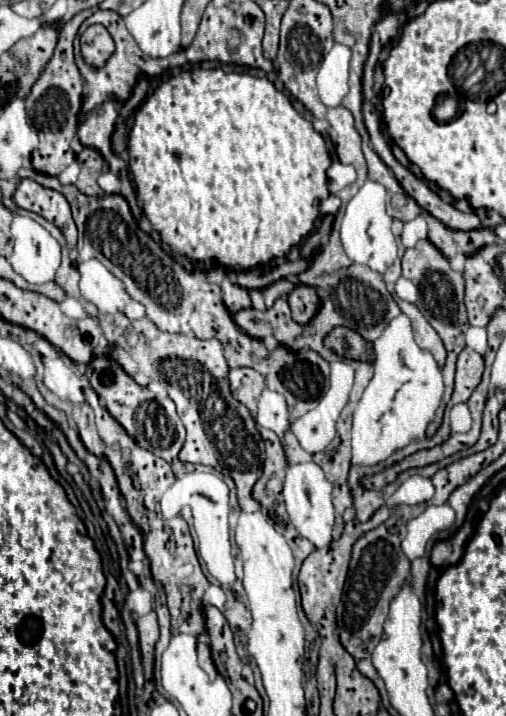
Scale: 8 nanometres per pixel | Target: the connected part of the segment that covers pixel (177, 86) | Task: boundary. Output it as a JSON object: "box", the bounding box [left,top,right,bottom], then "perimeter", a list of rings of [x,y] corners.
{"box":[128,69,332,271],"perimeter":[[[192,69],[182,71],[176,77],[164,81],[134,113],[134,125],[130,129],[128,139],[128,153],[130,153],[130,173],[136,185],[136,195],[142,199],[142,211],[150,221],[152,229],[160,235],[160,239],[172,249],[176,255],[184,255],[196,263],[218,263],[224,267],[240,267],[248,271],[258,265],[268,265],[274,259],[286,257],[286,253],[300,245],[300,241],[314,231],[314,223],[320,217],[318,203],[328,199],[328,167],[332,159],[328,155],[326,143],[320,133],[314,131],[312,123],[308,123],[290,103],[290,99],[280,93],[266,77],[254,77],[250,73],[224,73],[218,69]]]}

